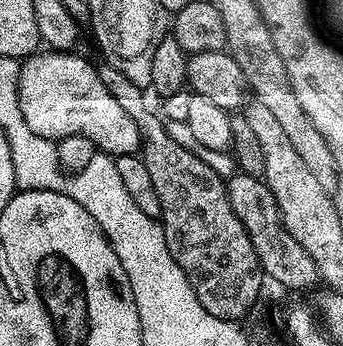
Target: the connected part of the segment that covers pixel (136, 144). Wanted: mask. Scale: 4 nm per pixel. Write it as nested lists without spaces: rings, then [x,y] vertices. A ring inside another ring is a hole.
[[[43,50],[26,57],[20,63],[17,94],[21,102],[21,115],[25,117],[26,125],[33,130],[33,134],[41,134],[45,139],[56,142],[67,136],[84,136],[95,144],[100,153],[112,158],[138,153],[141,148],[141,137],[137,122],[133,122],[133,118],[129,118],[129,114],[125,114],[125,109],[115,101],[113,94],[105,90],[98,67],[94,63],[91,65],[85,57],[75,55],[74,51]]]

